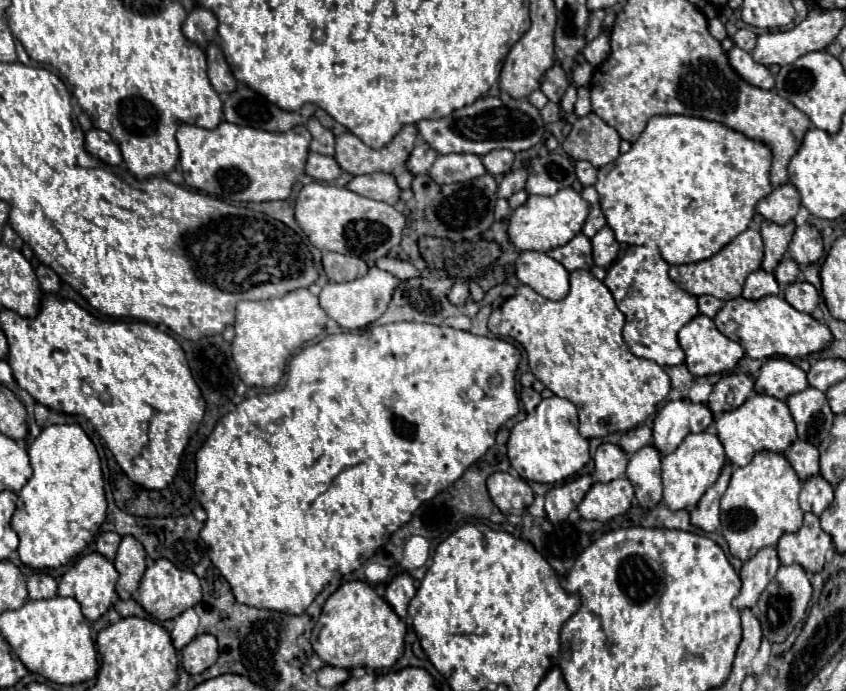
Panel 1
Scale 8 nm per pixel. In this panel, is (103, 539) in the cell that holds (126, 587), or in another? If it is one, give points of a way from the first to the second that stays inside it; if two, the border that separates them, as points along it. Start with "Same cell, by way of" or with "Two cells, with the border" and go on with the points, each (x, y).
Two cells, with the border (113, 561), (115, 560), (116, 554), (118, 553), (118, 548), (123, 537)

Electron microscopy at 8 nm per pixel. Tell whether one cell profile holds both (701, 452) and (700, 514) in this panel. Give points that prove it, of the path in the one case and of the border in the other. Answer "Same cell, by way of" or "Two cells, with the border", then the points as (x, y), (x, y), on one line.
Two cells, with the border (688, 510), (694, 507), (706, 493), (706, 490), (716, 482), (727, 460)

